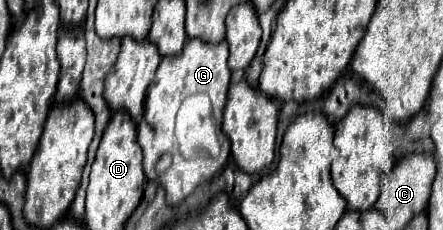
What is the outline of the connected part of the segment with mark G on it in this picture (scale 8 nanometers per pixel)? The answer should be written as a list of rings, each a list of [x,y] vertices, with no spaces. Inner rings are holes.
[[[187,40],[183,52],[177,58],[163,58],[155,72],[143,112],[151,130],[137,124],[137,142],[143,148],[145,176],[163,186],[169,206],[181,204],[199,184],[219,174],[231,156],[229,138],[221,130],[223,108],[231,84],[227,58],[229,44],[225,40],[219,44]],[[167,152],[173,158],[171,166],[165,172],[157,172],[155,166]]]

